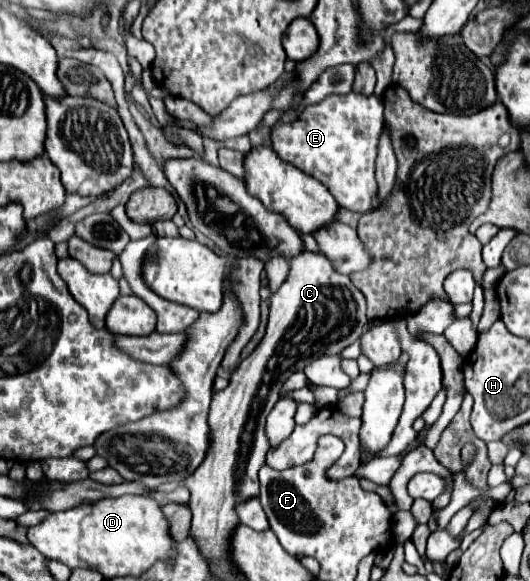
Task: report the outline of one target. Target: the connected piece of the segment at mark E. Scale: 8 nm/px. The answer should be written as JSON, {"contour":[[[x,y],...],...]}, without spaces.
{"contour":[[[347,93],[347,95],[329,95],[321,103],[307,107],[297,121],[281,125],[277,123],[271,129],[273,137],[273,149],[277,155],[301,169],[303,173],[311,175],[319,183],[323,183],[329,193],[335,197],[335,201],[349,209],[367,213],[373,209],[373,197],[377,193],[377,181],[375,181],[375,157],[377,157],[377,145],[383,131],[383,103],[375,95],[359,95],[359,93]]]}

